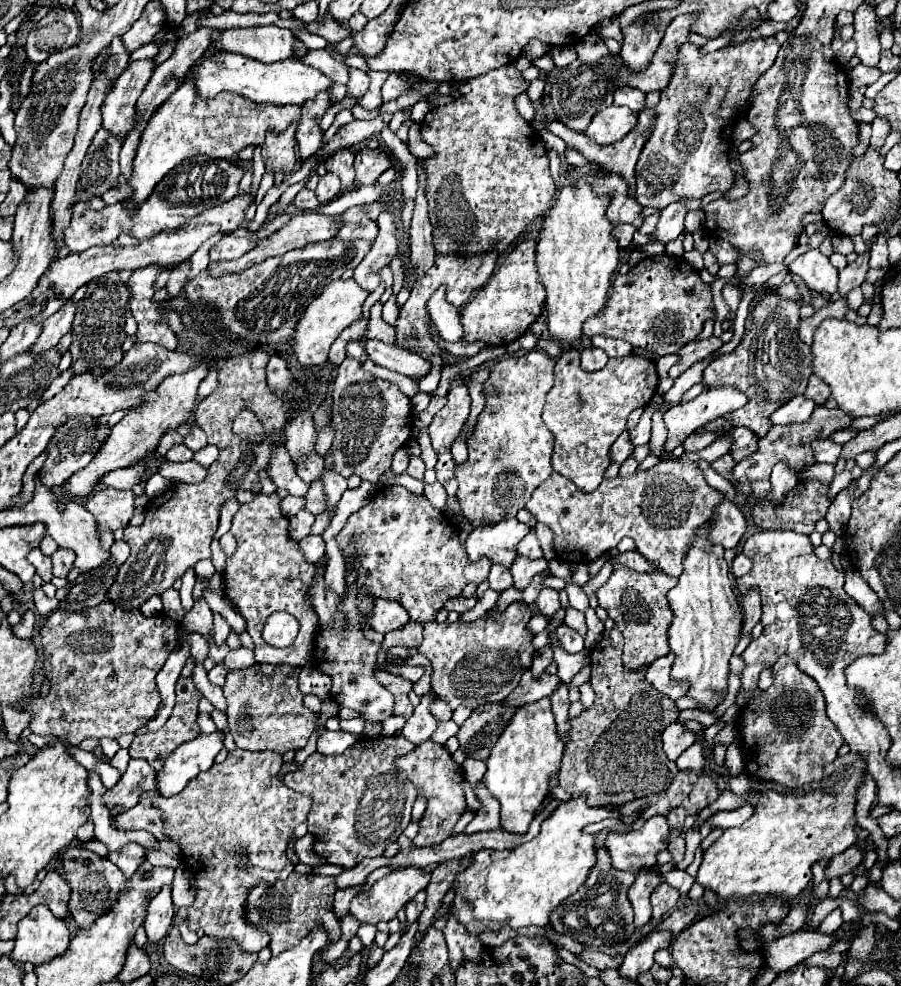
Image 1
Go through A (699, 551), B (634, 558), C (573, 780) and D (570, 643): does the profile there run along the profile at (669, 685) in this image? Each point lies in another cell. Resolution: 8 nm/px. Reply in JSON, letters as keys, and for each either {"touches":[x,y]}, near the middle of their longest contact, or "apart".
{"A":{"touches":[673,677]},"B":"apart","C":{"touches":[654,686]},"D":"apart"}

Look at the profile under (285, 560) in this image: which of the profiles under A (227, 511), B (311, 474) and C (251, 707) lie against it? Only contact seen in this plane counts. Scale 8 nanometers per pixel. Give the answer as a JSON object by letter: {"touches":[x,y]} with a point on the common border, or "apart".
{"A":{"touches":[233,517]},"B":"apart","C":{"touches":[279,663]}}

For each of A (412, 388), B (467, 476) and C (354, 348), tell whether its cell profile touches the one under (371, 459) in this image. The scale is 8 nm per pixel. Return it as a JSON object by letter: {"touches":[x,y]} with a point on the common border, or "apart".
{"A":{"touches":[385,379]},"B":"apart","C":{"touches":[355,358]}}

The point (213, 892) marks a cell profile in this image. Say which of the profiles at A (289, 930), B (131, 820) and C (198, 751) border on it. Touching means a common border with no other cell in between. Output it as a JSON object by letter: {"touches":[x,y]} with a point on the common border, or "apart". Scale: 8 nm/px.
{"A":{"touches":[247,910]},"B":{"touches":[160,816]},"C":{"touches":[185,786]}}

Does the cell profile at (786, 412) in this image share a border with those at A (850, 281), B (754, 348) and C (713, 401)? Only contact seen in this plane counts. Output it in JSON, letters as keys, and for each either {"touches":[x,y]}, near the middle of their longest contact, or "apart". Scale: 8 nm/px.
{"A":"apart","B":{"touches":[781,405]},"C":"apart"}

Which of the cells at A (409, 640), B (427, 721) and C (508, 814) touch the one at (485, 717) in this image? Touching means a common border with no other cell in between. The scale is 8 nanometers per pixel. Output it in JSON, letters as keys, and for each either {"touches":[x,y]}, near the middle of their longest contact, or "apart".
{"A":"apart","B":"apart","C":{"touches":[499,734]}}

